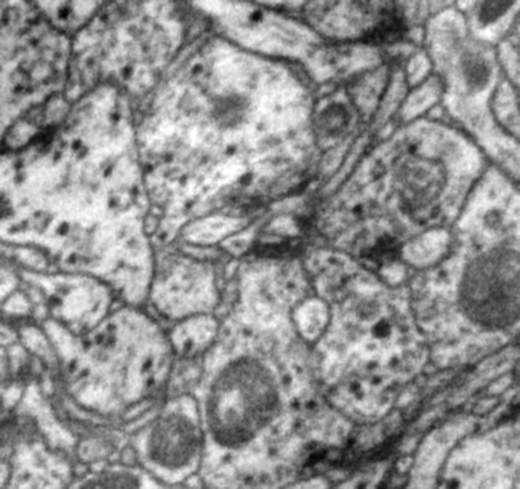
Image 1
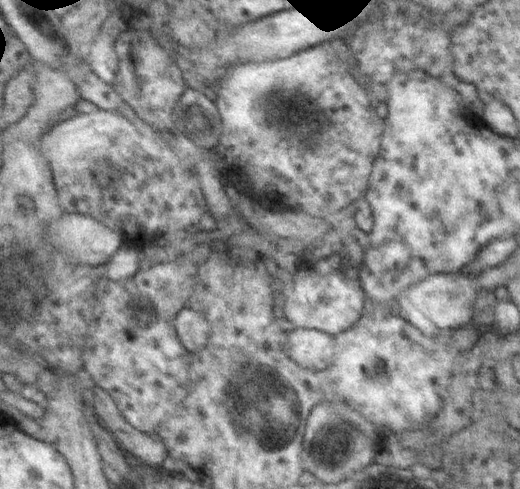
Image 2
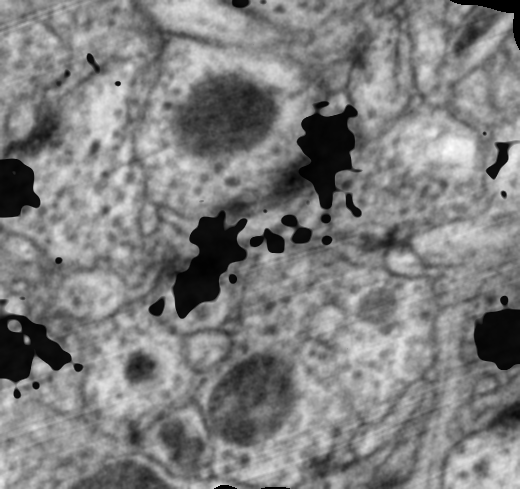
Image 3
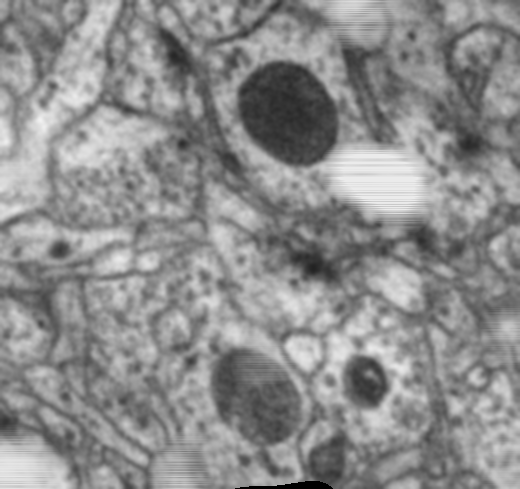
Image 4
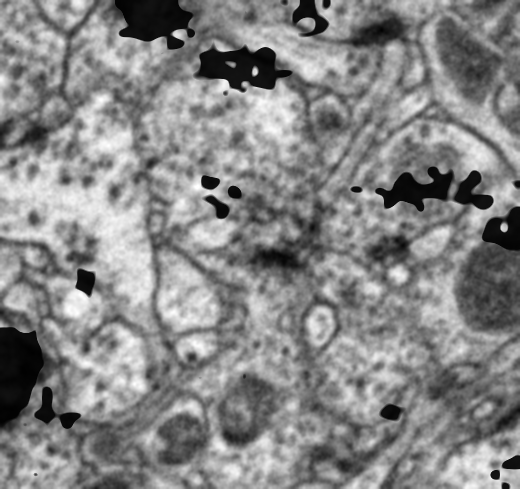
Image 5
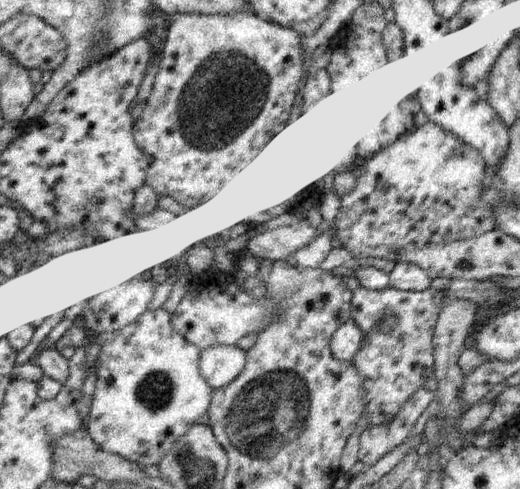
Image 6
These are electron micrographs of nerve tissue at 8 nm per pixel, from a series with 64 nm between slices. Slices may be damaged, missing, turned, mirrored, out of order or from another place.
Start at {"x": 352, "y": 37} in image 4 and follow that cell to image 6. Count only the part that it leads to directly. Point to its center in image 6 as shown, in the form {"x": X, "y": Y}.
{"x": 87, "y": 17}

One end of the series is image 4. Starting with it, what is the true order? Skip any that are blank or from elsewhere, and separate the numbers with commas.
4, 6, 3, 2, 1, 5

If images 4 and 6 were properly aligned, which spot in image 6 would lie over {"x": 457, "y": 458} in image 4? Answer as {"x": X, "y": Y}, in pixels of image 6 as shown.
{"x": 67, "y": 467}

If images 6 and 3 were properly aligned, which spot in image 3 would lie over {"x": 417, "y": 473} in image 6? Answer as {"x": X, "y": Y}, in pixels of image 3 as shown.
{"x": 415, "y": 463}

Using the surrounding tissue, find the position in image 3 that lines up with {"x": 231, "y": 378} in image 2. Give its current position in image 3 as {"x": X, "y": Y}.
{"x": 281, "y": 373}

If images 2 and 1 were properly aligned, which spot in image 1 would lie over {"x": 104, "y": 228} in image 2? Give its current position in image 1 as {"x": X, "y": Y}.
{"x": 416, "y": 236}

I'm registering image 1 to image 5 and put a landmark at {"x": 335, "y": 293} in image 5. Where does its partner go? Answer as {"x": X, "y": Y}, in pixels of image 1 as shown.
{"x": 326, "y": 288}

